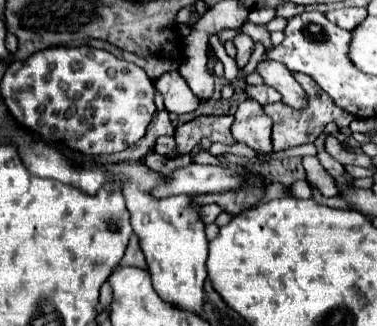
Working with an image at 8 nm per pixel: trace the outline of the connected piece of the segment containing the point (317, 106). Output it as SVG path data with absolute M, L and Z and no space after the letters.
M293 74L293 76L305 88L305 92L309 96L309 106L307 106L307 110L291 110L283 102L263 106L265 114L273 120L273 148L275 150L287 150L287 148L295 148L295 146L301 146L307 142L315 142L329 122L335 122L339 128L343 128L343 126L349 126L353 120L353 116L347 114L345 110L341 110L309 76L303 76L303 74Z

